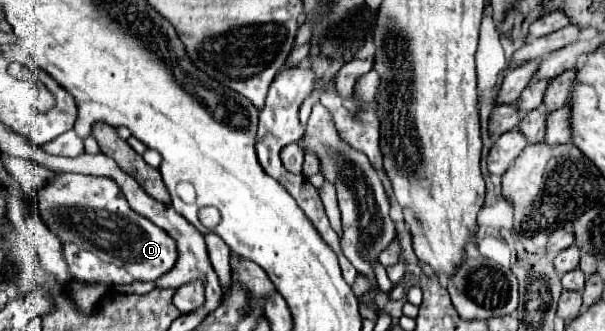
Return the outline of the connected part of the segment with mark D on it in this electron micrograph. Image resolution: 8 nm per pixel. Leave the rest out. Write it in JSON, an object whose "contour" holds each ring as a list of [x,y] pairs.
{"contour":[[[55,173],[43,183],[37,195],[37,211],[49,231],[63,243],[63,257],[75,281],[87,285],[153,281],[153,275],[163,275],[173,269],[177,261],[175,239],[149,219],[135,215],[113,179]]]}

